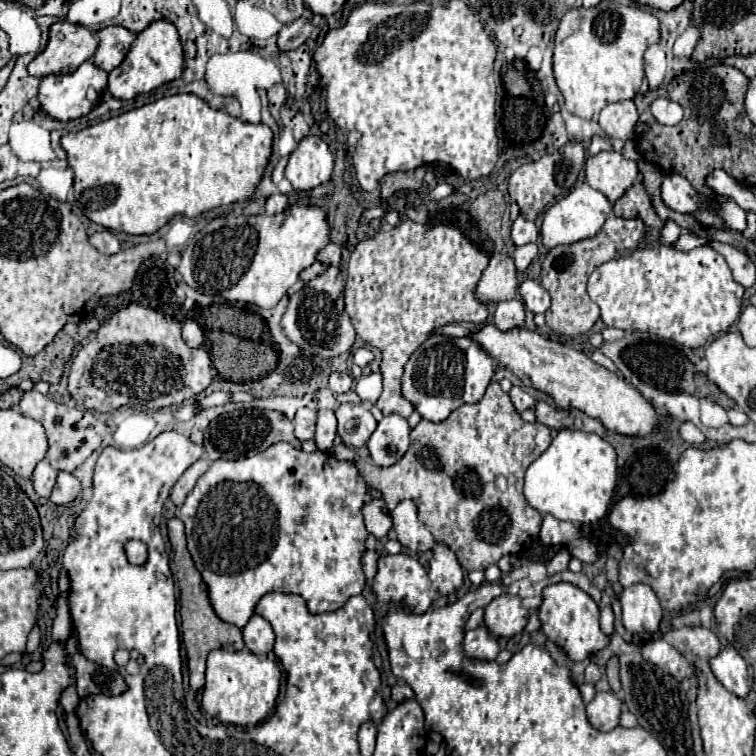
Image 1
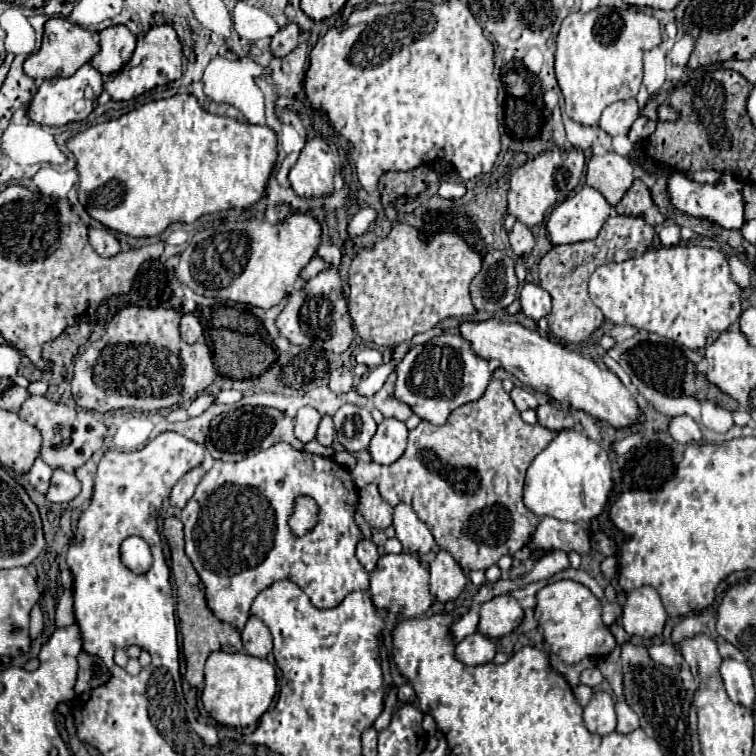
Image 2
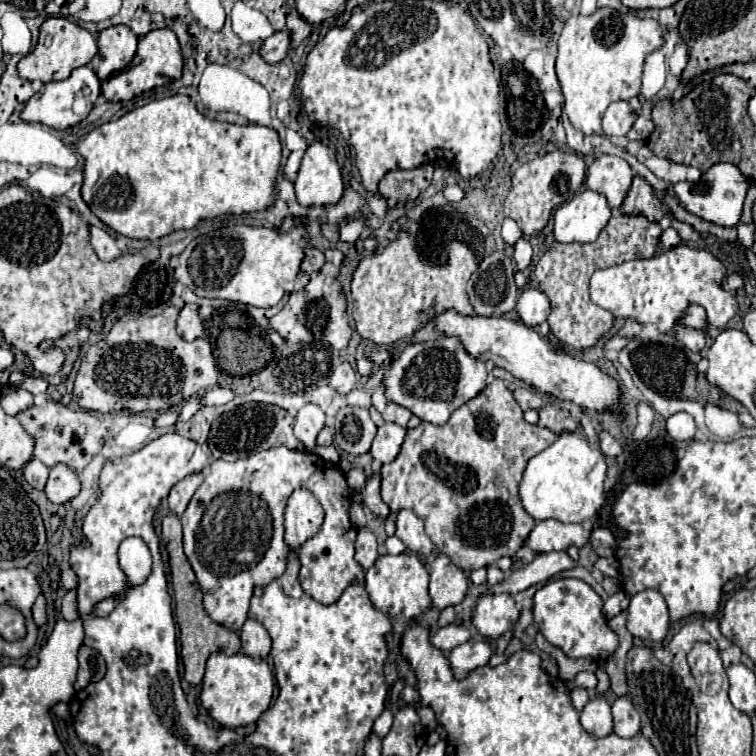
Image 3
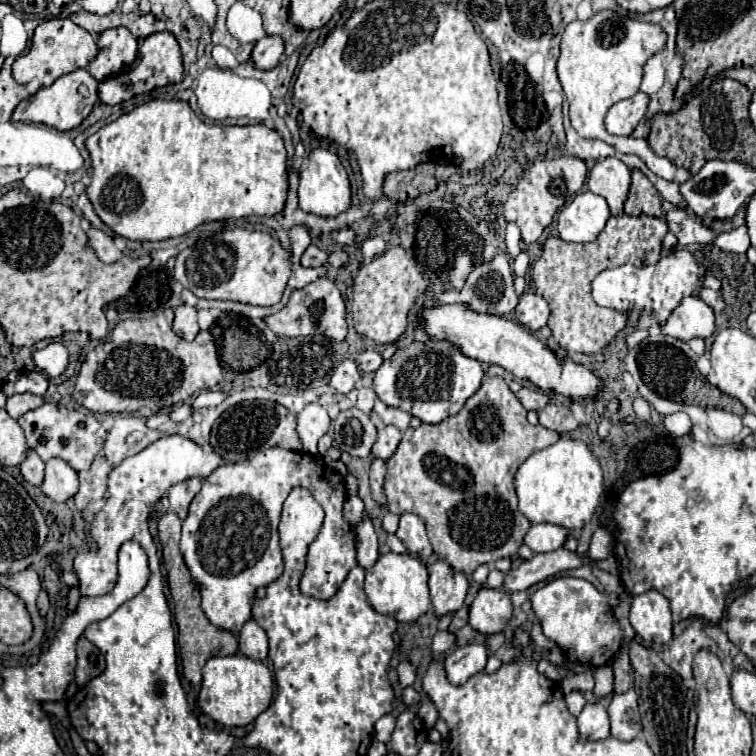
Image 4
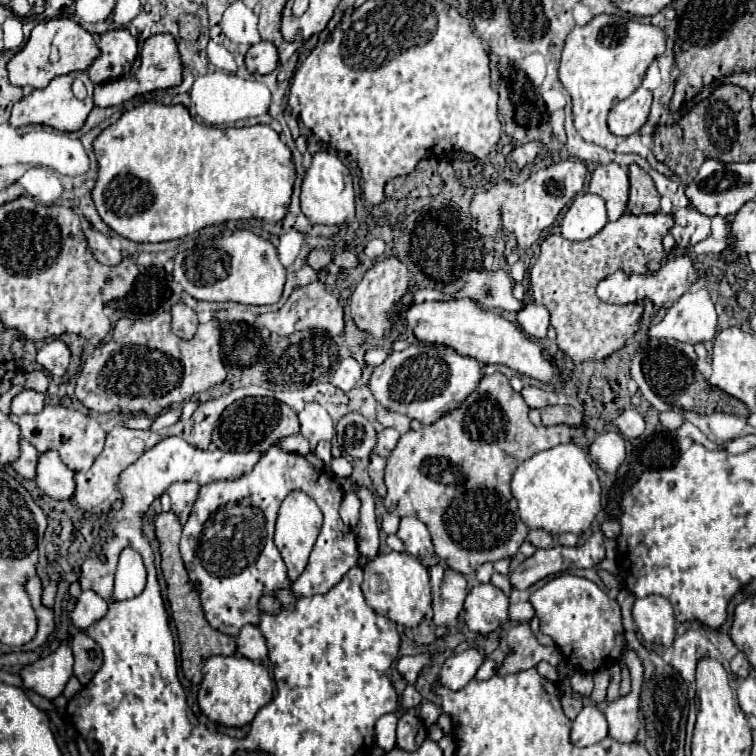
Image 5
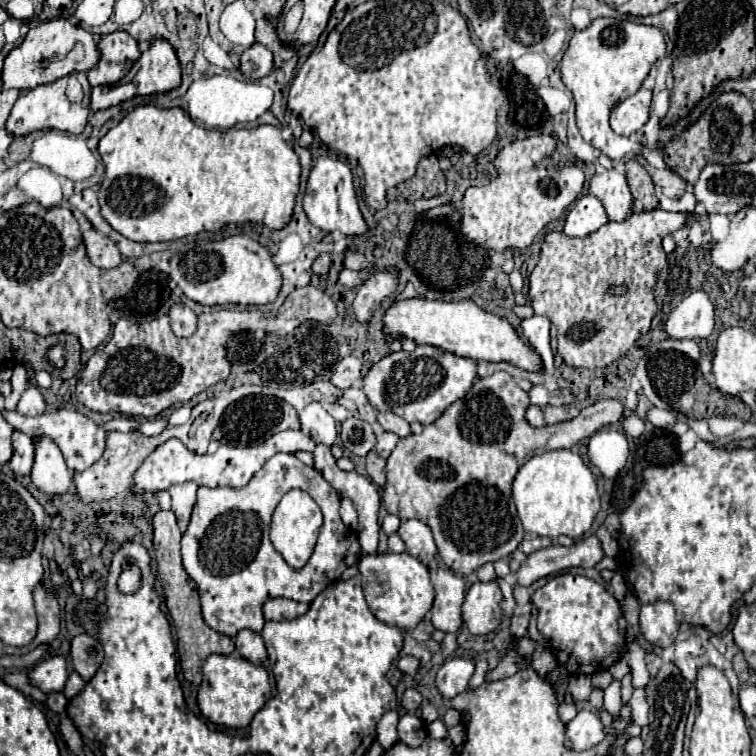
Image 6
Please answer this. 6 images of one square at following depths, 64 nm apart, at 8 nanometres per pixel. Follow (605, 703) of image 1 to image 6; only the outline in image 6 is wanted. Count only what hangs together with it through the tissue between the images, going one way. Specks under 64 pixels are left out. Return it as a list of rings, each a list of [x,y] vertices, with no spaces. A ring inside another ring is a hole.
[[[580,710],[578,716],[566,724],[566,746],[580,752],[604,740],[604,724],[594,710]]]

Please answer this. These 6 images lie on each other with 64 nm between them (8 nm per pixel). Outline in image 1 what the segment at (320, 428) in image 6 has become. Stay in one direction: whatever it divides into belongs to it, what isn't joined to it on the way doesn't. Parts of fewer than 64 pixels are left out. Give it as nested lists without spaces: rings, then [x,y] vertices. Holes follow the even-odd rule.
[[[300,408],[294,418],[294,434],[300,442],[314,440],[314,430],[316,430],[316,410],[310,408]]]

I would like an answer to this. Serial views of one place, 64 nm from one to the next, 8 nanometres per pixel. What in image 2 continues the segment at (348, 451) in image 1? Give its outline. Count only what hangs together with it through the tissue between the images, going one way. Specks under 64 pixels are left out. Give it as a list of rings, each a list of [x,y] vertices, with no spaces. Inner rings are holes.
[[[336,450],[336,452],[334,452],[334,460],[336,460],[340,466],[348,468],[348,470],[352,470],[352,468],[356,466],[356,456],[354,456],[352,452],[348,452],[348,450]]]

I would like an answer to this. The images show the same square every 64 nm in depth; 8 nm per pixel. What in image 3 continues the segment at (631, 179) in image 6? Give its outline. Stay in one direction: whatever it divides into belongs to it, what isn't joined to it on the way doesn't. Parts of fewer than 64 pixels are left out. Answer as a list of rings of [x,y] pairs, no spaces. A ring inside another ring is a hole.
[[[640,176],[634,178],[634,182],[630,186],[630,192],[620,206],[620,212],[622,214],[642,214],[652,222],[660,222],[664,218],[660,200],[656,198],[652,186]]]

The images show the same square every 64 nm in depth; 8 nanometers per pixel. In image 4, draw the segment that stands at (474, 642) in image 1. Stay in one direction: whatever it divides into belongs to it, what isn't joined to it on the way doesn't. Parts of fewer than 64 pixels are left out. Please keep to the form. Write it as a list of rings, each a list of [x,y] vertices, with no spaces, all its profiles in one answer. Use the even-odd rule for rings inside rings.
[[[484,644],[458,646],[444,660],[448,680],[456,686],[464,684],[472,674],[484,670],[486,660],[488,660],[488,648]]]

